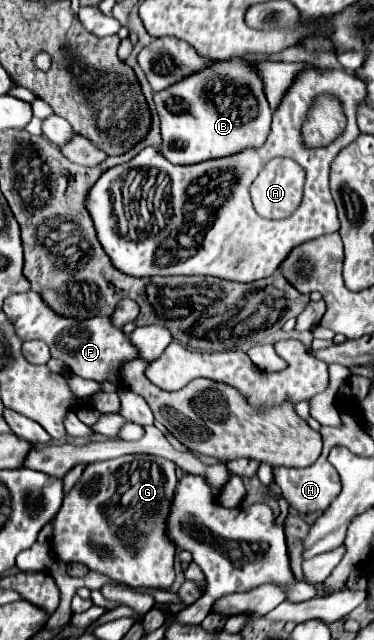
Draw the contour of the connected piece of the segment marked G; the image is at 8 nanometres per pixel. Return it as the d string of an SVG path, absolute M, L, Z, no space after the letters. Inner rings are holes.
M125 455L119 459L109 461L97 461L85 467L81 479L77 485L65 495L63 505L55 517L53 523L53 551L65 561L79 561L85 563L89 569L99 571L103 575L109 575L115 581L123 581L131 587L157 587L157 589L169 589L175 581L173 561L175 561L175 547L171 541L165 541L165 517L169 513L169 505L175 493L177 477L175 477L175 463L173 461L161 461L159 467L151 469L151 457L141 455ZM95 537L95 541L109 545L115 553L115 557L99 557L91 547L89 541Z

